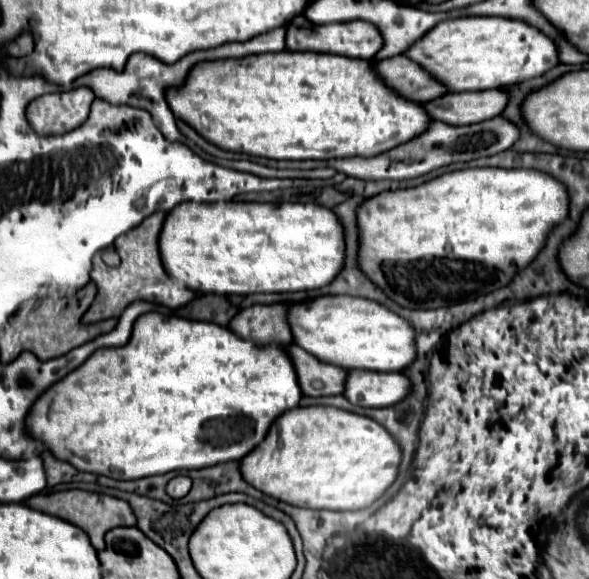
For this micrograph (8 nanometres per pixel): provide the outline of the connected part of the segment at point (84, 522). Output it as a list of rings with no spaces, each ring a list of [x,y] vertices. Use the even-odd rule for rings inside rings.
[[[80,489],[60,491],[60,493],[50,493],[50,495],[34,495],[22,503],[28,505],[30,509],[38,509],[38,511],[44,511],[46,515],[54,515],[58,519],[74,523],[76,527],[86,531],[86,535],[88,535],[92,547],[96,547],[96,551],[102,551],[106,547],[104,545],[104,533],[106,531],[110,531],[114,527],[122,527],[122,525],[128,525],[128,527],[136,525],[136,517],[130,511],[130,505],[126,501],[110,497],[110,495],[80,491]]]

